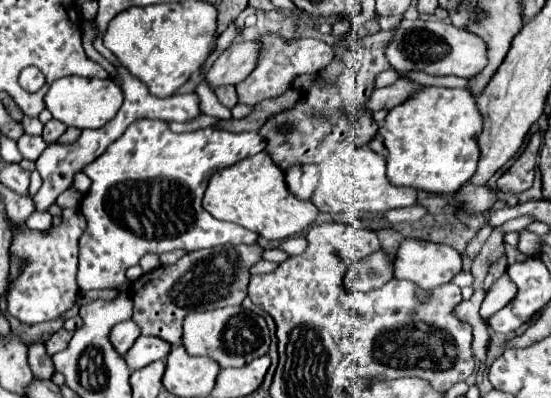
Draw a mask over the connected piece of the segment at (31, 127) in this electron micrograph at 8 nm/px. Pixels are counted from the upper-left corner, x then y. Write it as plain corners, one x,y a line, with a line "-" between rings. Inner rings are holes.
28,116
23,118
22,125
25,133
33,136
40,136
44,127
38,118
30,118

